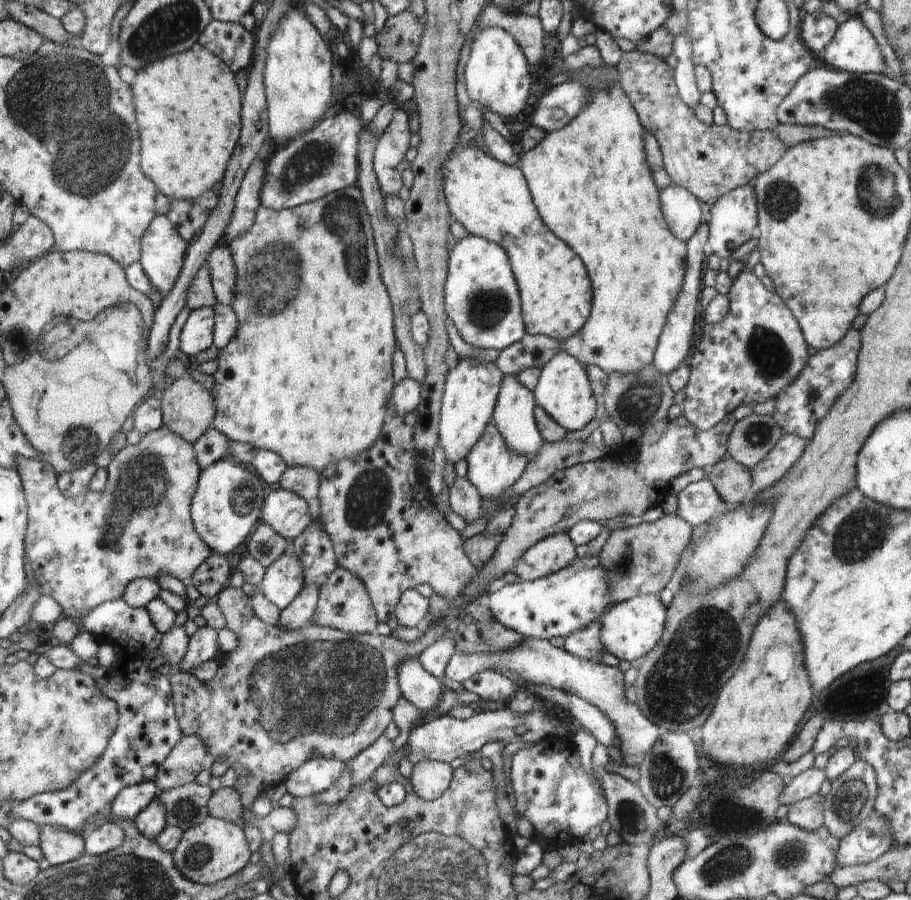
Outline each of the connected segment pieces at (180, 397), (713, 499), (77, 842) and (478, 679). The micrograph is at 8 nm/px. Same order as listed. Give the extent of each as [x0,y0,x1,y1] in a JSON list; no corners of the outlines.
[[160,375,215,445],[676,479,722,526],[39,825,84,866],[462,670,516,701]]

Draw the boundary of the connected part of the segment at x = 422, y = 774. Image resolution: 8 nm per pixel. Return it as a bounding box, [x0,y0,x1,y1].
[409,760,453,801]

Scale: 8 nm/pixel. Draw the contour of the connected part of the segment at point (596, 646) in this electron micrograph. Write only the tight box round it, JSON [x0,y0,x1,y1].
[564,620,606,663]

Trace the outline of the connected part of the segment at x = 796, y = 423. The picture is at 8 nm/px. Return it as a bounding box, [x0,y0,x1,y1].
[774,327,862,439]

